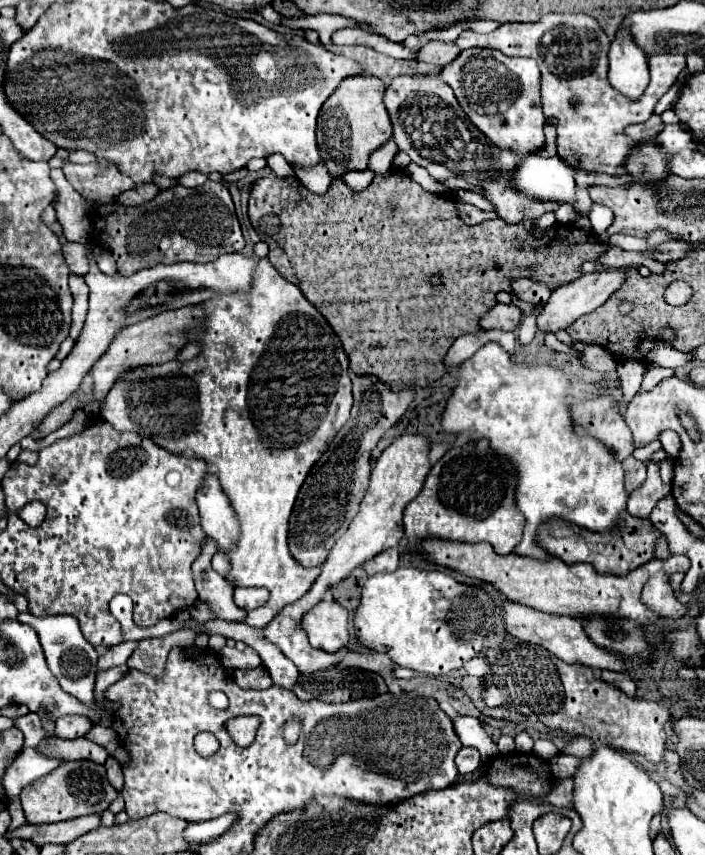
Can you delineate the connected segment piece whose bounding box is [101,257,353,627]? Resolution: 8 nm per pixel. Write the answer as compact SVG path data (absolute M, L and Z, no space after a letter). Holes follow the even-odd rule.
M268 257L255 265L247 291L213 293L207 303L197 307L205 309L201 329L193 329L197 331L193 333L193 343L201 347L201 353L185 363L167 361L125 373L113 385L109 397L105 397L101 417L117 431L135 431L171 453L189 451L217 467L221 489L235 509L241 529L237 543L225 551L231 563L225 579L235 587L269 589L271 599L243 619L245 625L265 627L287 603L303 597L321 573L319 567L303 567L299 561L293 561L289 551L289 517L309 469L325 453L335 433L349 421L353 405L349 359L327 319L305 299L297 285L279 275ZM227 345L233 349L231 359L225 357Z

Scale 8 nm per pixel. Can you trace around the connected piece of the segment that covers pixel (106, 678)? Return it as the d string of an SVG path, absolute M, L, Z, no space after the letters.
M119 665L119 667L113 667L113 669L105 671L105 673L99 673L99 675L97 675L97 681L95 681L95 699L97 699L99 703L103 703L103 701L105 701L105 689L107 689L109 685L117 683L127 671L129 671L127 665Z

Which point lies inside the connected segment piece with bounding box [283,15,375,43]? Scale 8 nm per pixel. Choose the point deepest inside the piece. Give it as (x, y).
(325, 25)

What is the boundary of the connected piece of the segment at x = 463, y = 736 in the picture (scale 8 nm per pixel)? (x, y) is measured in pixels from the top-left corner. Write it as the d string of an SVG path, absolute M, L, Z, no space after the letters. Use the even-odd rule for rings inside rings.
M455 715L451 717L453 727L457 737L465 747L478 749L482 761L489 763L498 755L497 745L493 742L485 729L481 727L481 721L477 717L467 717L467 715ZM494 756L494 758L492 758ZM490 757L490 758L488 758Z

